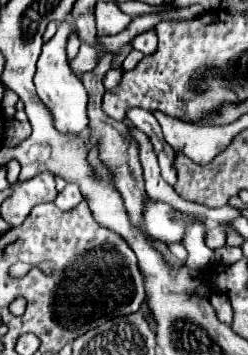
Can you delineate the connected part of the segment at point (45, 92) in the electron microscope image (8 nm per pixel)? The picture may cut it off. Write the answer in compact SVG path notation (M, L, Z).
M63 20L55 32L55 36L43 46L43 52L37 62L37 72L35 72L35 88L41 98L41 102L51 110L55 118L55 128L69 132L69 134L79 134L87 128L87 90L83 88L81 80L77 74L71 70L67 62L67 40L75 32L75 26L67 20Z

